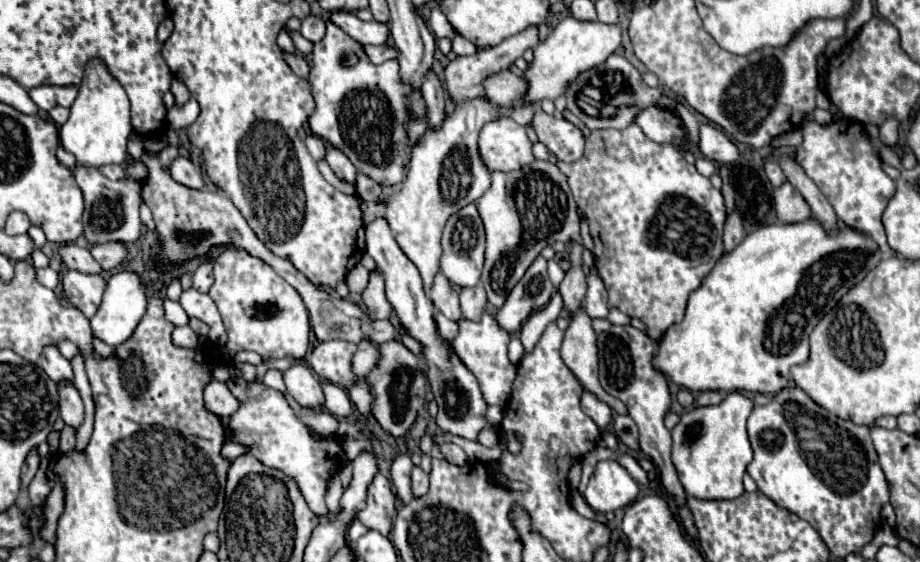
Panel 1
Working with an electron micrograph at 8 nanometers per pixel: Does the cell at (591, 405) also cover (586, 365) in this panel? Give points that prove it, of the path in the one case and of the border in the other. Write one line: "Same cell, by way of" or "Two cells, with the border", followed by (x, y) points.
Two cells, with the border (583, 390), (591, 391), (594, 395), (598, 396), (598, 399), (604, 400), (604, 403), (607, 403), (610, 409), (612, 409), (614, 415)

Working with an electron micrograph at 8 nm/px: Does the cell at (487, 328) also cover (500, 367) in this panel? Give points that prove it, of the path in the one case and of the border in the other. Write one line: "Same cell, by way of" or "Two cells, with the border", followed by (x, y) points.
Same cell, by way of (501, 352)

